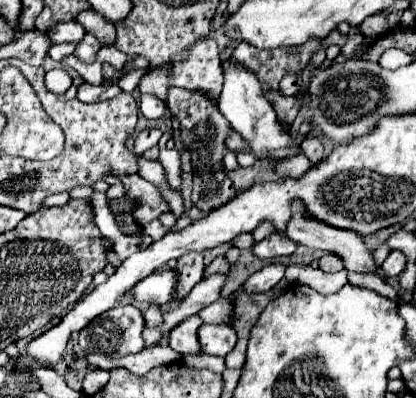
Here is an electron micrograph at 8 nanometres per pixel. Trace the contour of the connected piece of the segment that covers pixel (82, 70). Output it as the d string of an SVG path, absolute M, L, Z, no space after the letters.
M69 56L63 60L63 64L71 66L77 70L77 74L81 74L89 84L105 84L105 76L103 76L103 64L101 62L93 62L93 64L83 64L79 60L75 60L75 56Z

